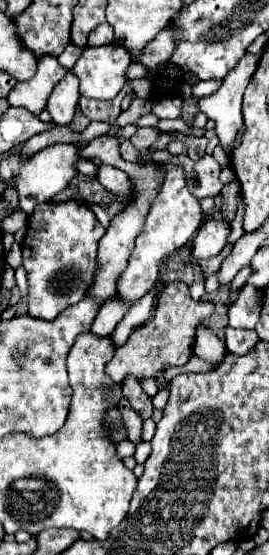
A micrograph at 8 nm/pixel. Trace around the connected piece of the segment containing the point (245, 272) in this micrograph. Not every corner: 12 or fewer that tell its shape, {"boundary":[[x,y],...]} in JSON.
{"boundary":[[243,267],[231,281],[231,301],[251,275],[251,267]]}

